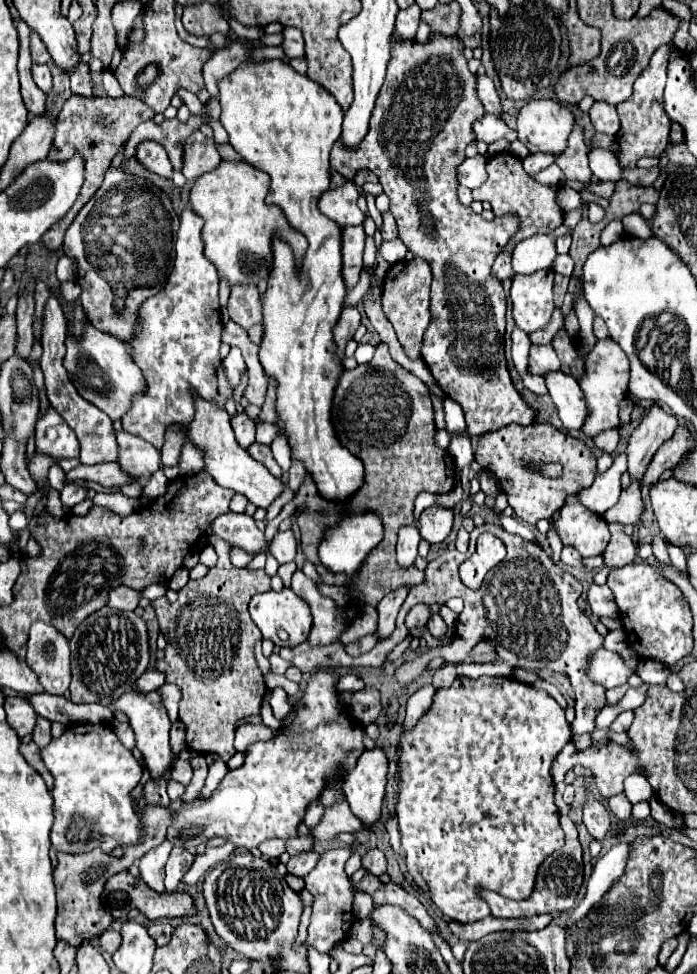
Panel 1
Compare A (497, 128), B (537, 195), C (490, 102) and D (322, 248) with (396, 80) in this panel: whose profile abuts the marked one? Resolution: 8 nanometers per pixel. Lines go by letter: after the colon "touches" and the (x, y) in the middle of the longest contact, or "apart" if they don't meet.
A: touches (474, 123)
B: touches (506, 244)
C: touches (477, 95)
D: touches (329, 154)

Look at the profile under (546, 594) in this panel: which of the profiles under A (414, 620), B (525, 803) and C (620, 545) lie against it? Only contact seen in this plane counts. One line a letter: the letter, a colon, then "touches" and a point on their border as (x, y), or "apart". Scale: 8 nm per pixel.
A: touches (409, 611)
B: touches (500, 676)
C: apart

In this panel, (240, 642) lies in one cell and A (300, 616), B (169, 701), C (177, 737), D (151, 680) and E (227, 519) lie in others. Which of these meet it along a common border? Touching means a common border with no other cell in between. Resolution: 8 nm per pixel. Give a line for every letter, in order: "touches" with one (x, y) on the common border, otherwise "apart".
A: touches (249, 611)
B: touches (180, 696)
C: touches (184, 731)
D: touches (161, 672)
E: touches (223, 539)

